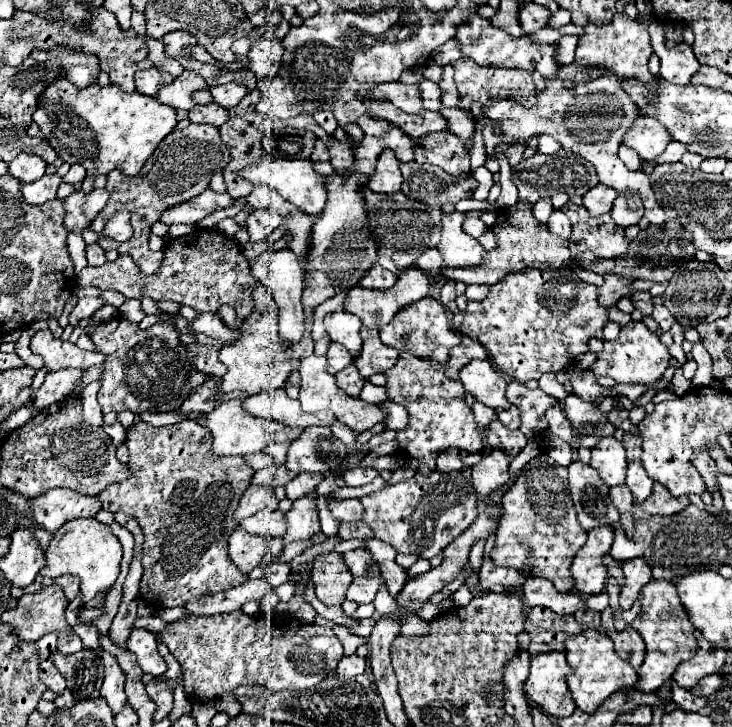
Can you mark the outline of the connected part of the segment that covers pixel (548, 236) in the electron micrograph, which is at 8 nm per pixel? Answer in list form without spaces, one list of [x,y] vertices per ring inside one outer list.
[[[517,202],[511,208],[501,208],[497,210],[497,224],[493,228],[495,238],[497,238],[497,248],[493,252],[485,252],[481,264],[477,266],[467,266],[464,268],[448,267],[441,268],[441,272],[431,272],[431,282],[441,282],[441,280],[455,280],[471,284],[497,284],[501,282],[507,274],[511,272],[521,272],[525,268],[541,268],[541,270],[557,270],[557,268],[569,268],[565,262],[571,262],[567,242],[559,240],[557,234],[551,234],[549,228],[541,222],[535,220],[531,206]]]

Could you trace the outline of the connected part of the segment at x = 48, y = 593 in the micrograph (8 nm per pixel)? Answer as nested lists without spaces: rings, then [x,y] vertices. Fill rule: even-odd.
[[[51,584],[51,586],[45,586],[45,588],[37,590],[35,594],[21,596],[17,608],[5,612],[1,616],[1,620],[7,622],[7,624],[11,624],[17,630],[19,640],[23,640],[23,642],[37,642],[45,634],[53,632],[53,634],[59,636],[59,652],[61,654],[73,654],[73,652],[79,652],[83,648],[83,644],[81,644],[81,638],[75,634],[75,630],[65,620],[65,608],[67,608],[67,604],[69,602],[67,602],[63,590],[57,584]]]

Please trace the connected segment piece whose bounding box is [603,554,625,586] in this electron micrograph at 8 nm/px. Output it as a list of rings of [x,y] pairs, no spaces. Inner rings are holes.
[[[609,554],[603,558],[603,562],[605,562],[605,566],[607,566],[607,570],[609,570],[609,576],[613,576],[615,580],[619,580],[619,584],[623,586],[625,584],[625,576],[623,576],[623,570],[621,570],[621,564],[619,562],[615,562]]]

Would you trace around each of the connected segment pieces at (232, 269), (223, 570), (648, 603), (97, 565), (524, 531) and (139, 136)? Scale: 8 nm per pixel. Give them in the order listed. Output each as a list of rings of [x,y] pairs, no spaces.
[[[195,228],[191,234],[171,238],[163,246],[163,264],[155,274],[145,276],[131,256],[119,256],[99,268],[87,266],[77,274],[77,286],[97,286],[101,290],[117,290],[125,298],[151,296],[153,300],[171,300],[175,304],[191,306],[197,312],[217,312],[223,304],[233,306],[237,318],[247,318],[253,308],[253,290],[259,282],[251,276],[249,260],[243,256],[241,246],[215,228]]]
[[[189,418],[163,428],[153,428],[145,422],[137,422],[127,430],[127,448],[131,454],[127,464],[131,470],[131,478],[107,486],[101,494],[97,494],[97,500],[101,502],[101,510],[125,512],[133,516],[145,534],[141,598],[153,606],[173,608],[185,606],[185,602],[193,598],[217,594],[243,584],[247,576],[241,574],[241,570],[237,570],[237,566],[229,560],[227,538],[235,528],[235,522],[233,518],[229,518],[229,514],[233,516],[239,498],[243,496],[249,480],[255,474],[245,458],[213,456],[211,432]]]
[[[659,580],[649,582],[639,594],[639,604],[641,604],[641,612],[631,626],[635,626],[635,630],[643,636],[647,646],[647,656],[639,668],[639,684],[635,686],[635,690],[655,692],[661,688],[661,684],[665,684],[673,676],[675,668],[681,662],[689,660],[697,652],[695,628],[689,622],[687,612],[679,602],[673,582],[659,582]]]
[[[79,518],[79,520],[65,522],[53,534],[53,540],[45,556],[47,556],[47,566],[41,570],[41,574],[49,578],[59,578],[63,574],[77,576],[81,580],[81,594],[83,594],[83,604],[85,604],[93,600],[97,592],[115,584],[119,576],[123,550],[121,550],[121,542],[117,540],[117,536],[111,532],[109,526],[97,522],[95,518]]]
[[[537,466],[523,468],[513,488],[502,498],[496,548],[490,553],[497,566],[517,568],[525,576],[547,578],[559,592],[573,592],[569,566],[587,540],[587,532],[579,526],[575,506],[569,496],[567,468]]]
[[[59,76],[41,92],[33,122],[39,124],[41,136],[53,146],[63,162],[79,162],[87,172],[97,170],[97,176],[109,174],[115,168],[127,176],[135,176],[157,144],[175,128],[177,116],[175,108],[157,98],[139,92],[127,94],[115,84],[99,86],[95,82],[87,88],[75,88],[65,76]]]

